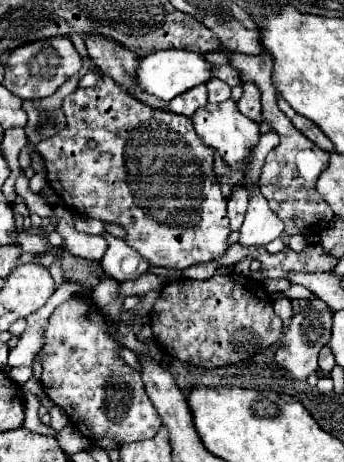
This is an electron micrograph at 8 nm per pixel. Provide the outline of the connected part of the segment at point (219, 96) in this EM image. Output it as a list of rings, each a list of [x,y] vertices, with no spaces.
[[[211,78],[207,84],[207,90],[209,90],[209,102],[225,102],[231,98],[231,88],[229,84],[225,84],[223,80],[219,78]]]

